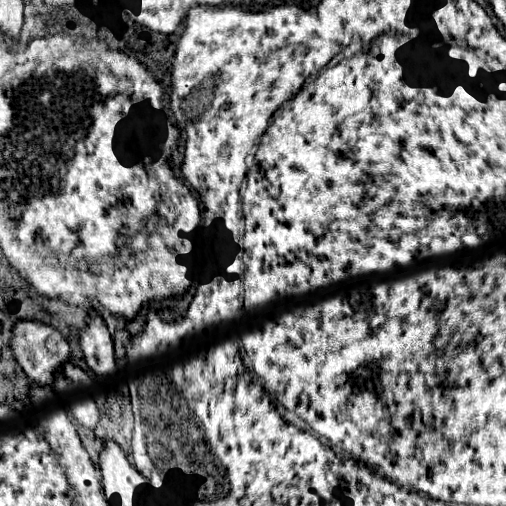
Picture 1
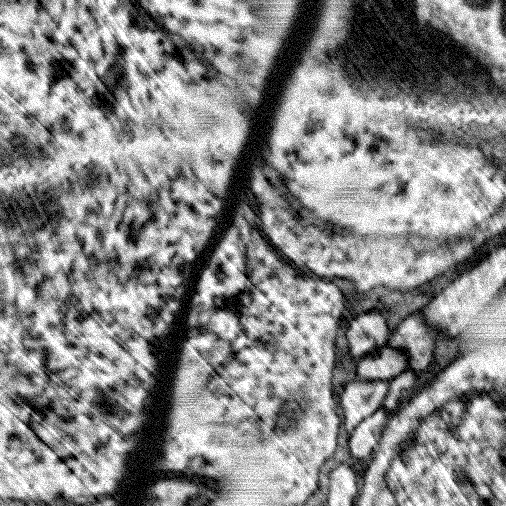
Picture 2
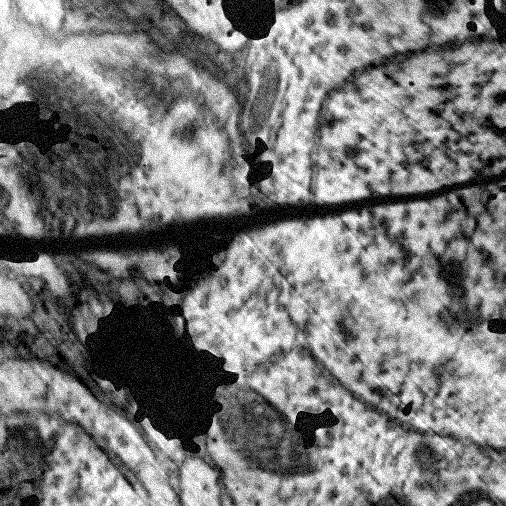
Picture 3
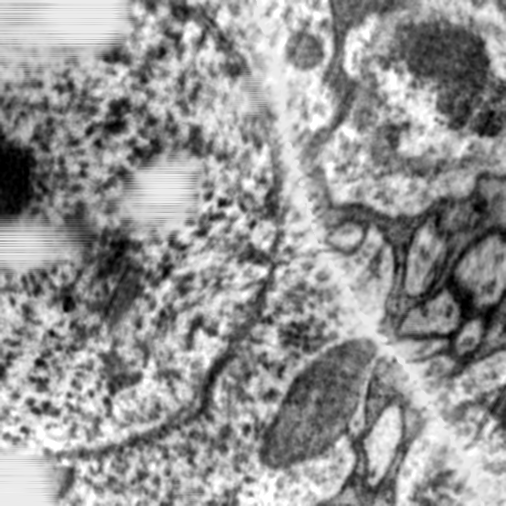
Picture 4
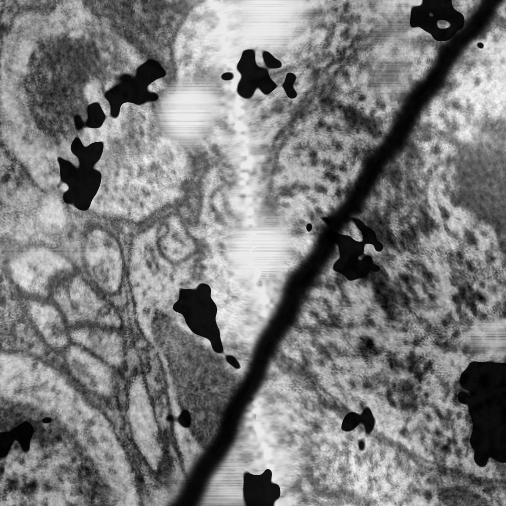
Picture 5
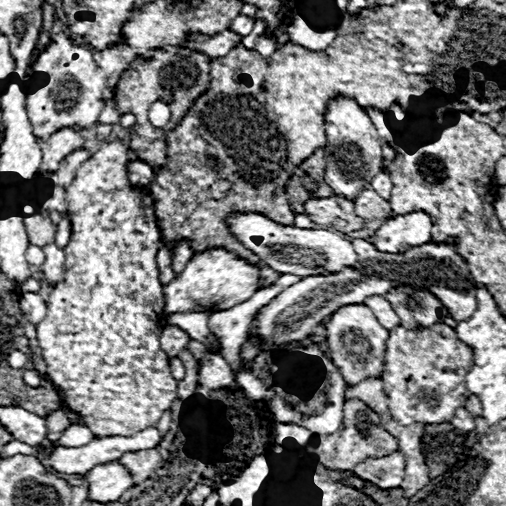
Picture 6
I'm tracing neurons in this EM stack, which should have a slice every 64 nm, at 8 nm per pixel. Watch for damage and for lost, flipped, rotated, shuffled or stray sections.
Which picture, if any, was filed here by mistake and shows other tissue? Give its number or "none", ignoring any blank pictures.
6

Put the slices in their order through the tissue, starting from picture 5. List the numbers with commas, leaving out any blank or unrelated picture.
5, 4, 1, 3, 2

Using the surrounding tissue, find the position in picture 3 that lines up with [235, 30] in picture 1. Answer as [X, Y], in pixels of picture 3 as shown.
[278, 36]

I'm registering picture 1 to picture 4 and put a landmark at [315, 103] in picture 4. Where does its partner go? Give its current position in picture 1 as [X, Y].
[187, 160]

